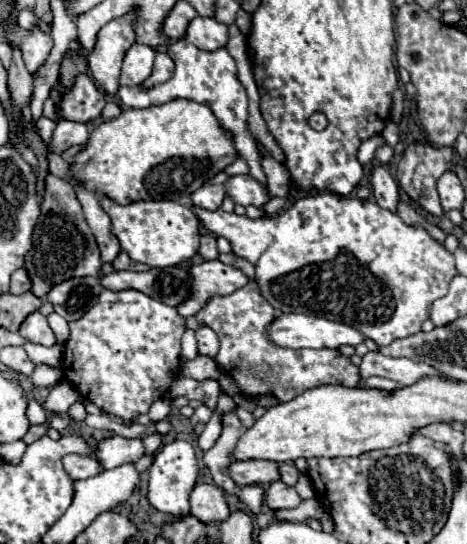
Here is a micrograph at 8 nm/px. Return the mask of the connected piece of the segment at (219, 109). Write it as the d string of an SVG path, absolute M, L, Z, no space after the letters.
M181 38L168 45L168 55L172 55L172 59L176 63L172 79L168 79L162 85L148 87L148 89L120 87L120 91L118 91L120 101L126 107L140 107L140 109L152 107L152 105L162 105L162 103L168 103L176 97L186 97L186 99L194 99L198 103L210 105L210 109L220 119L220 123L232 133L238 153L248 161L250 175L254 179L260 179L260 183L266 183L262 163L260 163L260 153L256 149L256 141L248 131L248 97L246 97L246 91L244 91L242 83L238 81L236 63L230 57L230 53L226 49L218 49L218 51L212 51L212 53L200 51L196 45L192 45L185 38Z

